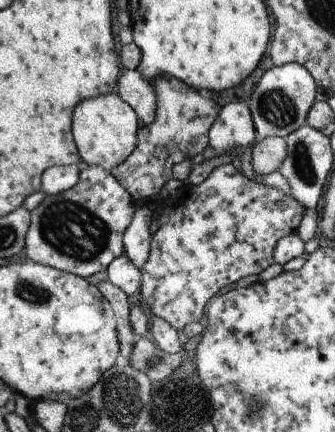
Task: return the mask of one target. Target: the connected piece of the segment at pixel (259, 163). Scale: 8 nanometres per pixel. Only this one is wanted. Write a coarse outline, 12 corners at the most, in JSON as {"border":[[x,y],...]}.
{"border":[[285,138],[255,143],[251,165],[255,173],[278,171],[286,157]]}

